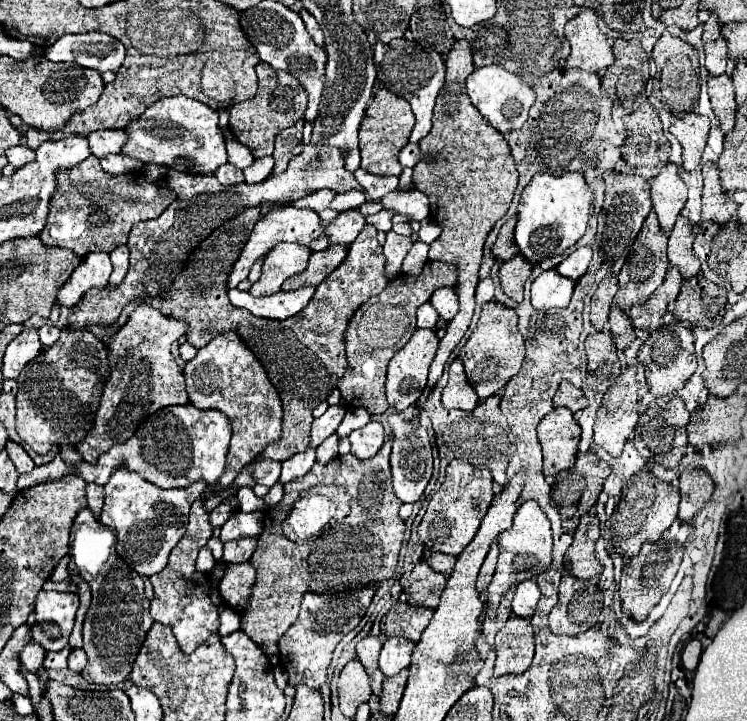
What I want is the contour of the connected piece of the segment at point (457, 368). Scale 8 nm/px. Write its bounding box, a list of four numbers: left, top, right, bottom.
[441,360,479,410]

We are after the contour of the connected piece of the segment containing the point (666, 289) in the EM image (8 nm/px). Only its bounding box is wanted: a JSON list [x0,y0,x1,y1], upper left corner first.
[643,268,683,332]

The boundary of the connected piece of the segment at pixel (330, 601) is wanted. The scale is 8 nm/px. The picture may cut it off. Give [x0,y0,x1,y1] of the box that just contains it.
[279,586,375,690]

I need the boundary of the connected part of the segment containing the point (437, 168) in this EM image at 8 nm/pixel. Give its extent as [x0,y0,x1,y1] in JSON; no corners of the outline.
[413,40,517,416]

